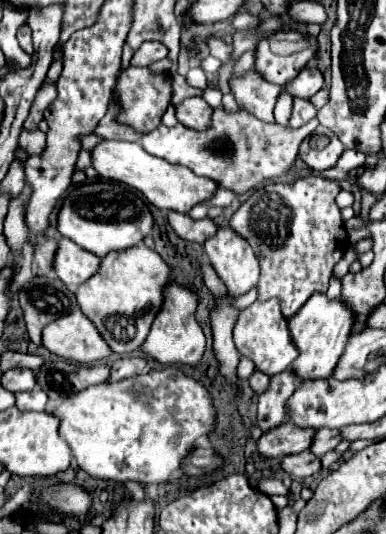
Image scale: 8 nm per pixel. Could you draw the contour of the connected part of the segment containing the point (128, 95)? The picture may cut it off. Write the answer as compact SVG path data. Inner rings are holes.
M130 66L128 69L124 69L114 87L114 93L118 95L118 103L120 103L120 113L116 115L116 121L120 125L132 127L138 133L148 133L148 131L156 129L172 99L170 83L172 80L169 74L152 73L148 67Z

